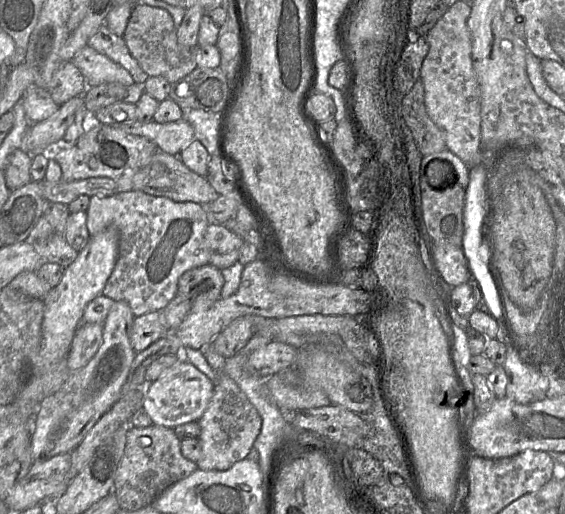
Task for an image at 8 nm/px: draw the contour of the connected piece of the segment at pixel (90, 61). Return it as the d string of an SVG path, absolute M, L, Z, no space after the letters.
M87 44L76 53L71 61L85 78L87 87L109 82L117 82L130 87L135 83L125 68Z

